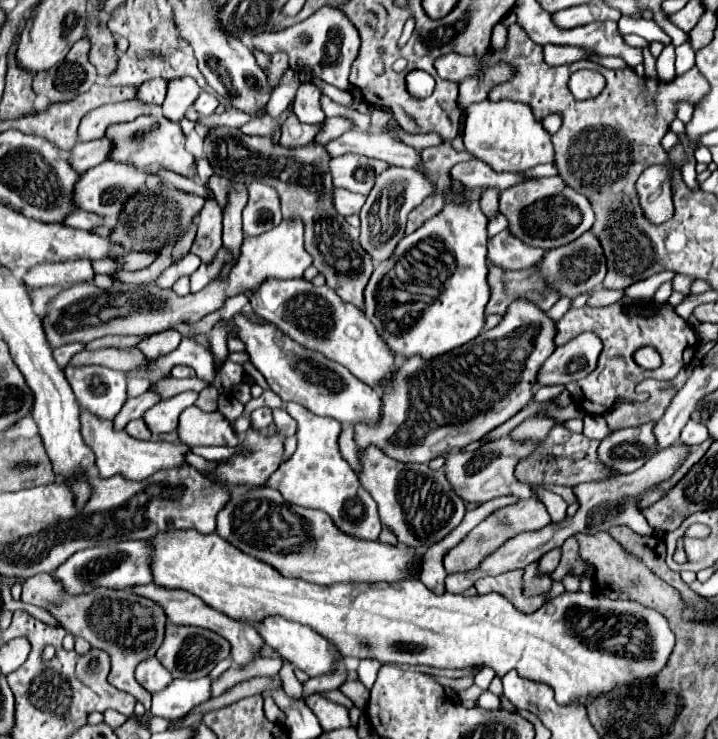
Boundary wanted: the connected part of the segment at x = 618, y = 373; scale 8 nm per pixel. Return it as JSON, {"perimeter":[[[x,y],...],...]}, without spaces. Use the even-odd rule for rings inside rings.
{"perimeter":[[[610,304],[604,308],[590,308],[584,306],[580,310],[568,310],[558,322],[556,322],[556,346],[562,346],[570,338],[574,338],[580,332],[596,332],[600,340],[604,342],[604,350],[598,358],[598,368],[586,378],[568,384],[566,388],[572,394],[572,400],[576,400],[578,406],[586,414],[606,414],[618,400],[626,398],[630,402],[644,402],[648,400],[648,394],[636,394],[636,384],[642,378],[656,378],[656,380],[672,380],[682,368],[686,368],[696,352],[696,332],[688,326],[688,322],[676,314],[672,304],[658,304],[652,314],[640,314],[634,312],[634,304]],[[632,346],[654,346],[662,356],[662,366],[656,370],[644,370],[634,364],[632,360]]]}

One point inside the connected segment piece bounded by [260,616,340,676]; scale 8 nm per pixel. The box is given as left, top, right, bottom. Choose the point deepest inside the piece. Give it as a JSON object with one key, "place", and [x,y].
{"place":[309,651]}

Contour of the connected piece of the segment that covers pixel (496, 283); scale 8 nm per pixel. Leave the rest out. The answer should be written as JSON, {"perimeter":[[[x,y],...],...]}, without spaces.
{"perimeter":[[[490,268],[490,302],[486,304],[486,314],[506,314],[508,306],[522,298],[530,300],[542,312],[548,312],[560,296],[556,296],[556,292],[546,292],[534,270],[536,268],[528,268],[524,272],[504,272],[500,268]]]}

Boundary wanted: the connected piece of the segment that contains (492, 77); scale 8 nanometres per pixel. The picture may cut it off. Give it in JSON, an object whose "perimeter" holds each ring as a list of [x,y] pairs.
{"perimeter":[[[496,64],[492,68],[482,70],[480,74],[466,78],[464,82],[460,82],[460,94],[458,94],[458,104],[464,108],[468,108],[472,102],[480,102],[488,96],[488,90],[498,84],[504,82],[512,76],[512,68],[508,64]]]}

